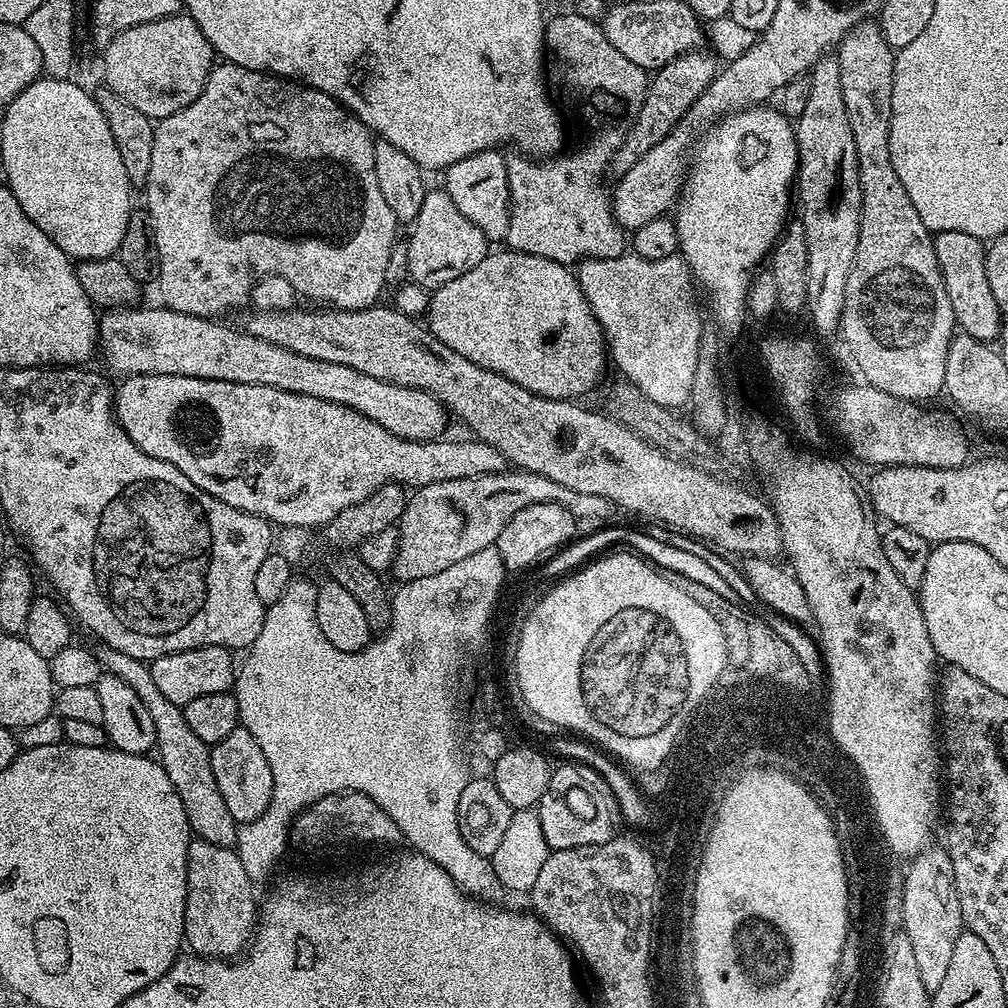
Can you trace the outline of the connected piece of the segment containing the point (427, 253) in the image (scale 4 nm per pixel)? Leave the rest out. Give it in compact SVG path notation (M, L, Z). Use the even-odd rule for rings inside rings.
M437 190L437 192L425 191L422 210L418 210L411 228L412 237L408 240L408 272L412 276L409 277L411 283L419 284L424 290L438 289L466 274L467 271L474 270L482 262L484 256L490 252L490 241L482 234L482 230L478 230L466 218L466 214L462 214L462 210L458 210L458 206L454 206L450 194L443 190Z

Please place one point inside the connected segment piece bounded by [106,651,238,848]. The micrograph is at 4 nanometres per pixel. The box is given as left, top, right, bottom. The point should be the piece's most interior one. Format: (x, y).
(184, 756)

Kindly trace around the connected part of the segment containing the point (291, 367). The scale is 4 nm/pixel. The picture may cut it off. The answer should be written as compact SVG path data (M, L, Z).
M121 306L108 310L98 320L98 344L108 355L108 364L116 372L128 376L145 376L146 374L174 374L175 376L193 376L207 380L226 380L243 384L261 384L274 386L287 392L306 394L314 398L329 400L347 408L353 408L366 418L370 418L395 436L407 440L435 440L444 428L444 412L441 401L431 391L422 388L406 388L390 384L378 378L367 376L350 366L331 364L286 350L277 344L271 344L267 338L260 340L256 336L247 336L244 332L235 332L227 328L224 322L217 322L207 316L195 316L185 312L175 312L173 308L140 308L141 306Z

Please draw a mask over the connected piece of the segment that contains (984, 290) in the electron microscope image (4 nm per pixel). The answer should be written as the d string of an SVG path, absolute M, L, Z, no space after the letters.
M950 230L935 233L932 249L944 279L950 306L956 315L959 331L963 335L973 336L975 340L995 341L1002 327L1002 315L986 278L985 241L970 234L962 234L958 230Z

